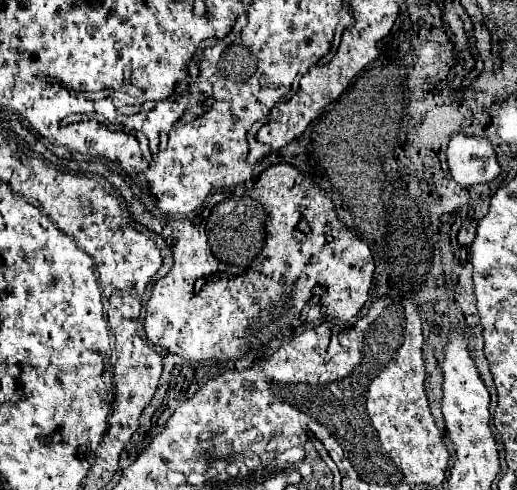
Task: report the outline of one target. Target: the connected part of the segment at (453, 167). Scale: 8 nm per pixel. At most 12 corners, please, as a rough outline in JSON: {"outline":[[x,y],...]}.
{"outline":[[454,135],[446,151],[452,179],[462,187],[500,175],[484,137]]}

